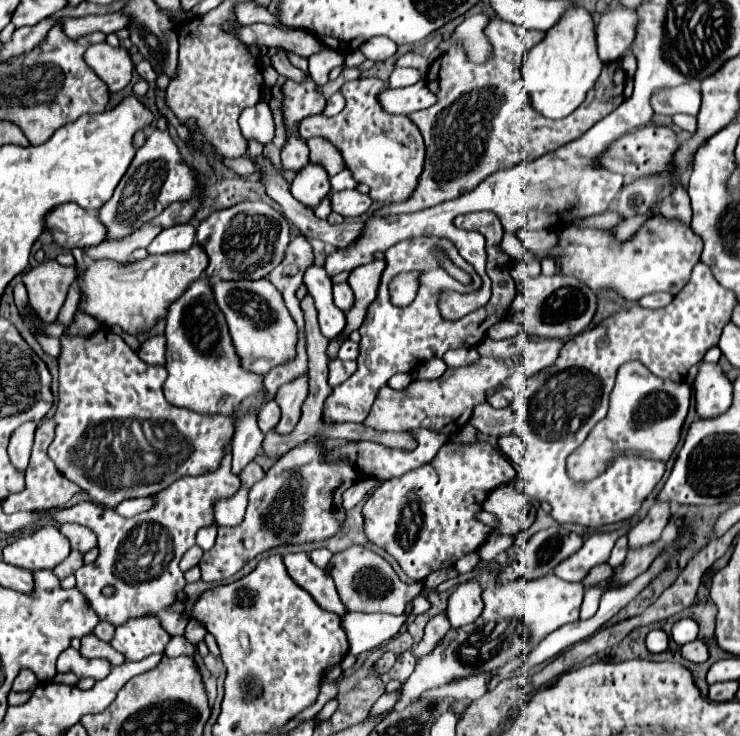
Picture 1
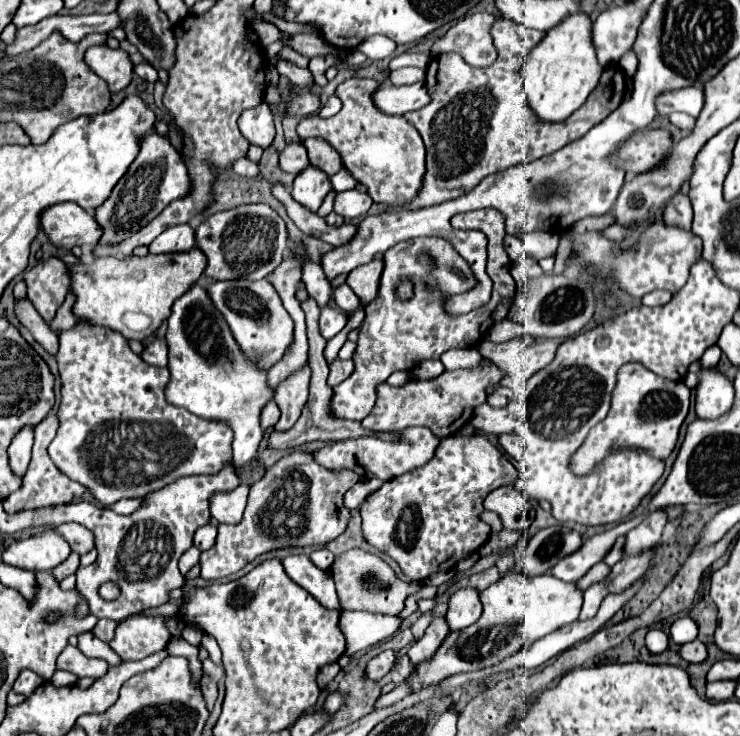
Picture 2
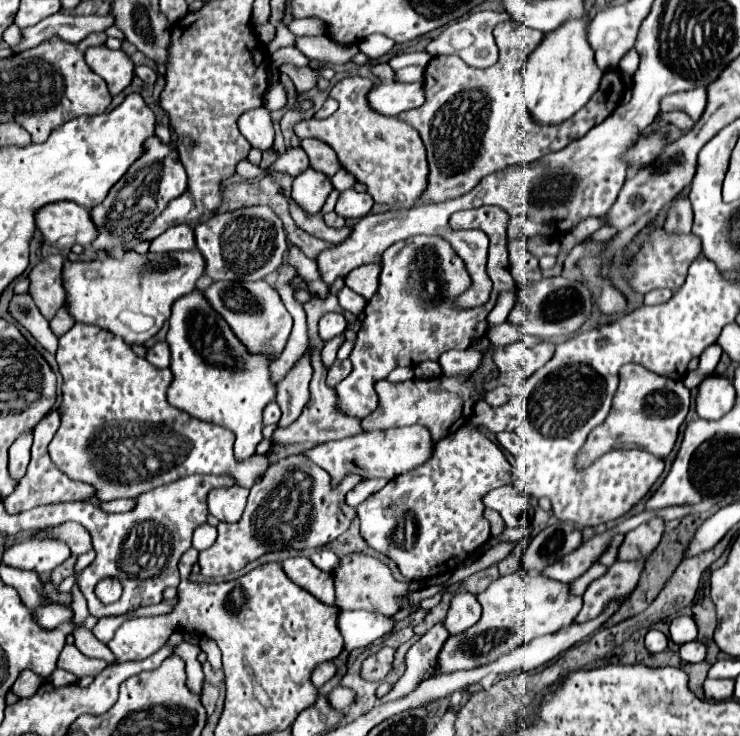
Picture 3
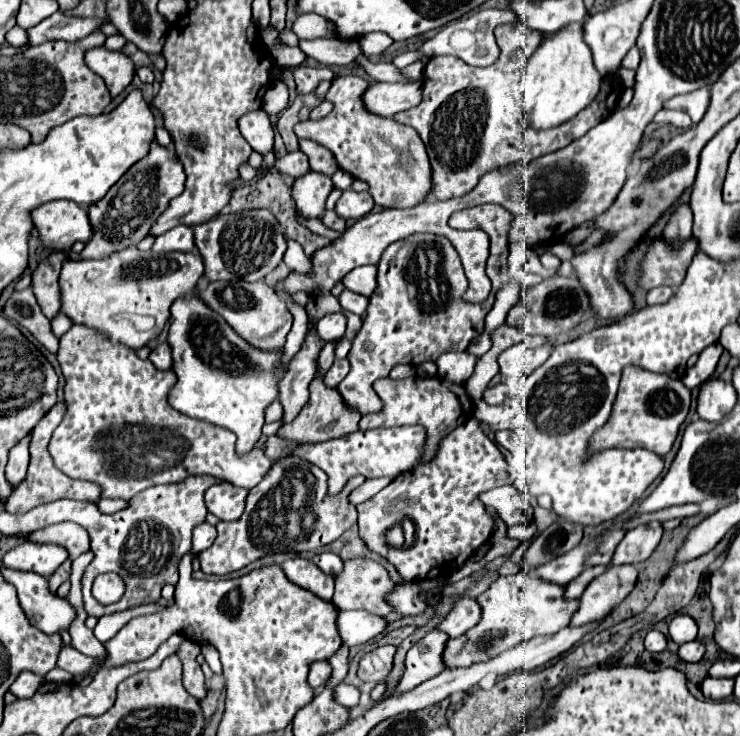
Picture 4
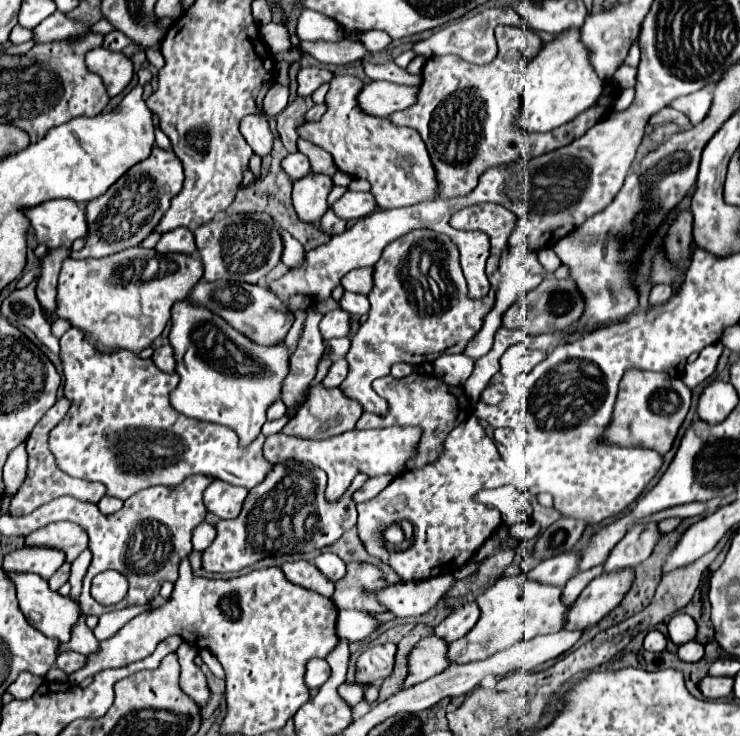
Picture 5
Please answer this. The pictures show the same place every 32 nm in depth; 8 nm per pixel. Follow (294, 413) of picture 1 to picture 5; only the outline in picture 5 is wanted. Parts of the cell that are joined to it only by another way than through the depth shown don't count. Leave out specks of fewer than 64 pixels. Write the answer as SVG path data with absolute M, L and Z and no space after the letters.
M314 308L306 310L304 330L302 330L298 346L290 358L290 374L284 380L282 400L286 402L288 408L292 408L296 402L302 400L302 396L304 396L310 380L316 376L318 364L326 352L318 327L322 318L323 315L318 310L314 310Z

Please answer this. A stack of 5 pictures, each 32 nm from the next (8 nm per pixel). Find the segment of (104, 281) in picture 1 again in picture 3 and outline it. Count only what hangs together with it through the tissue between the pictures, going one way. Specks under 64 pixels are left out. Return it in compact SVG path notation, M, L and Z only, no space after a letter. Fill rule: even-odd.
M136 250L118 256L102 256L92 262L64 262L64 306L68 314L82 324L92 324L122 338L128 346L144 346L146 340L156 336L164 322L170 318L170 306L174 300L190 294L196 288L196 280L204 274L204 258L198 250L188 254L138 254ZM138 324L148 324L142 330Z

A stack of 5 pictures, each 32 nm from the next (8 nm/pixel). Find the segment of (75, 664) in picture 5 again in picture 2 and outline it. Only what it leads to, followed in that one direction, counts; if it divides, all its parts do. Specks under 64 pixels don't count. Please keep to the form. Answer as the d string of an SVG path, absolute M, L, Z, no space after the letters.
M68 644L62 650L62 654L58 656L58 668L60 670L68 670L68 672L76 674L78 678L82 678L82 676L100 678L104 674L104 670L108 670L108 664L104 660L86 658L76 646Z

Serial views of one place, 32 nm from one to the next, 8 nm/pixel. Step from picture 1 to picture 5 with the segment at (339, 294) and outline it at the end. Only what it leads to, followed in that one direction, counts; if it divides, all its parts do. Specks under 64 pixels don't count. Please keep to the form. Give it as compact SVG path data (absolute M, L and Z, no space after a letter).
M344 292L342 300L340 300L340 306L342 306L342 310L346 310L350 314L356 314L356 316L362 316L370 310L368 298L364 294L354 294L354 292Z

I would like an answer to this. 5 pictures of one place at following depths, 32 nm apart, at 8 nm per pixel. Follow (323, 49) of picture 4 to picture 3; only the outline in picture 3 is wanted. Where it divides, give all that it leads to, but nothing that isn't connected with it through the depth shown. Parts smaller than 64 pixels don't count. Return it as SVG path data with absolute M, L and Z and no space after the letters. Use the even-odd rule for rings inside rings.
M328 36L298 38L296 46L312 60L310 62L312 68L322 68L326 64L346 64L360 52L356 44L342 46L342 44L336 44L334 40L330 40ZM320 62L326 62L326 64L320 64Z

